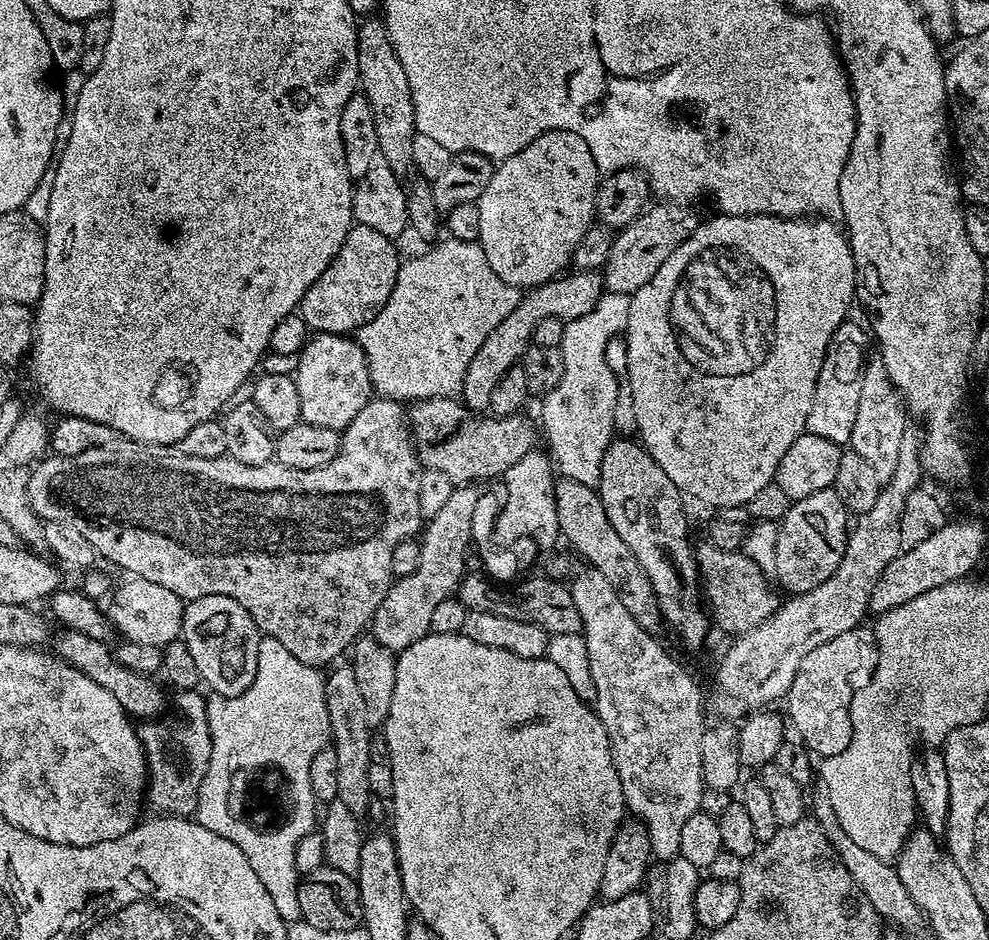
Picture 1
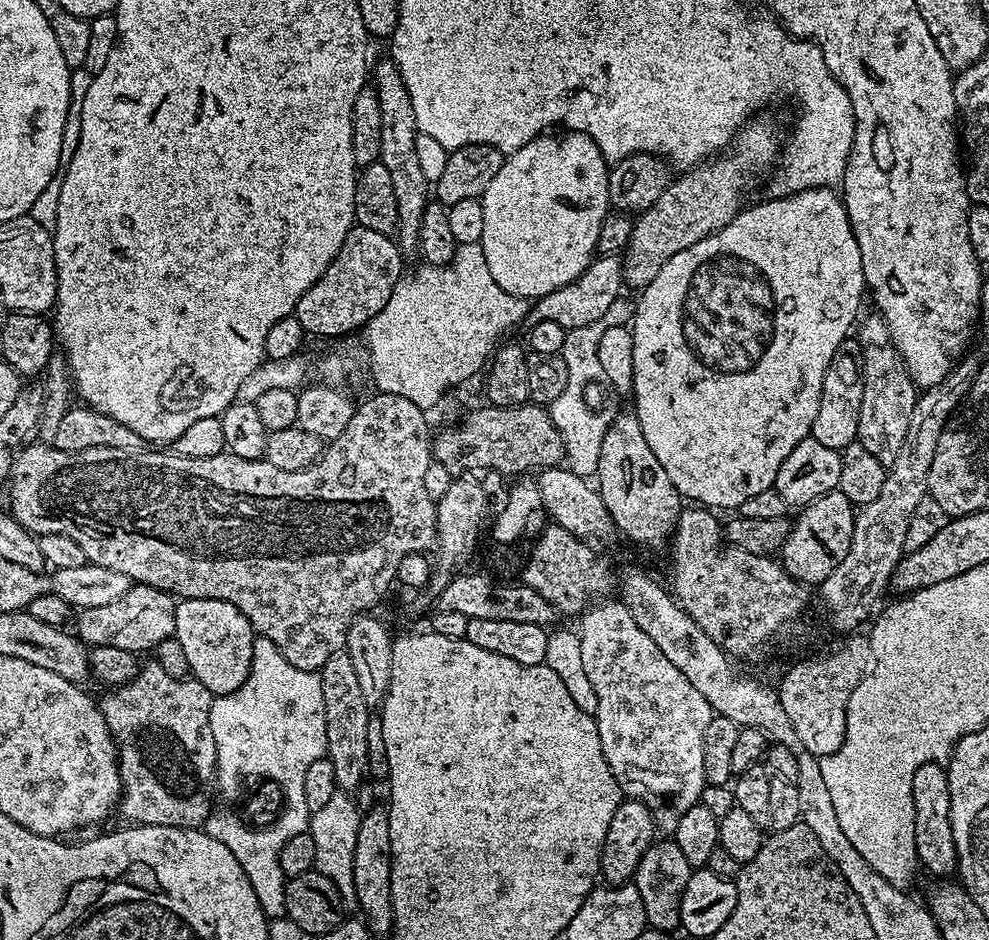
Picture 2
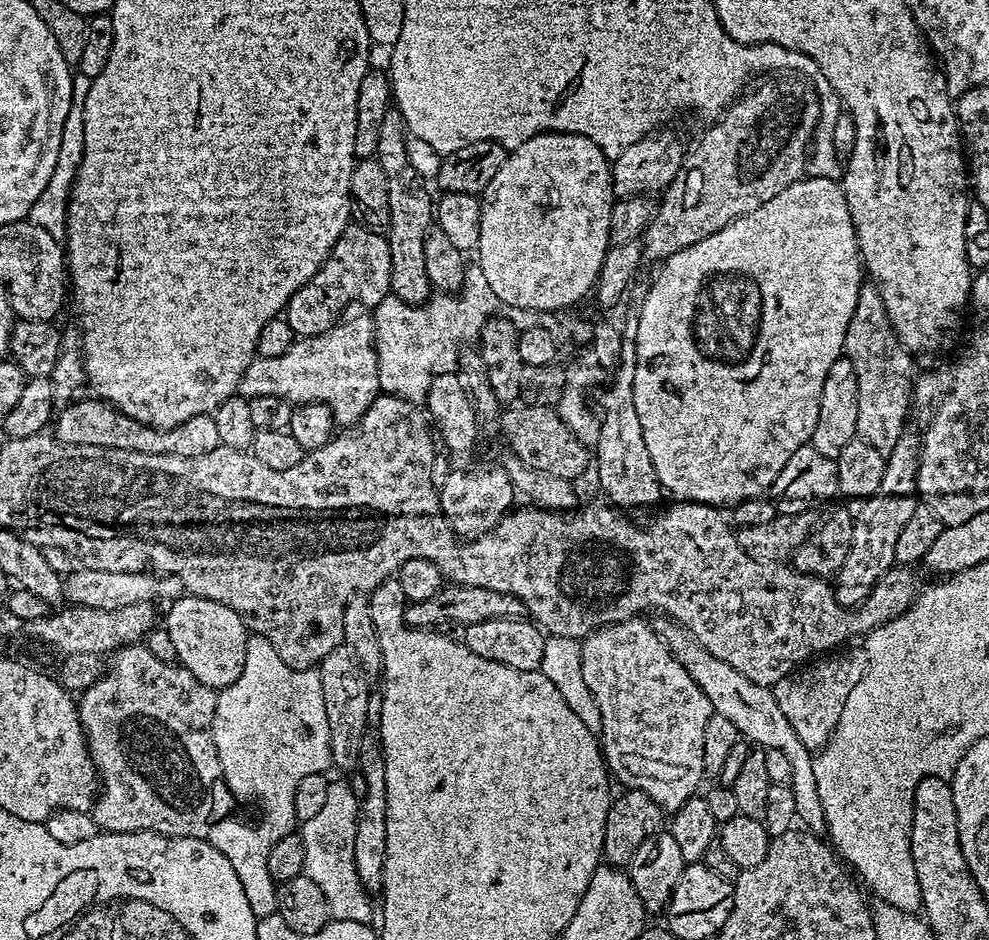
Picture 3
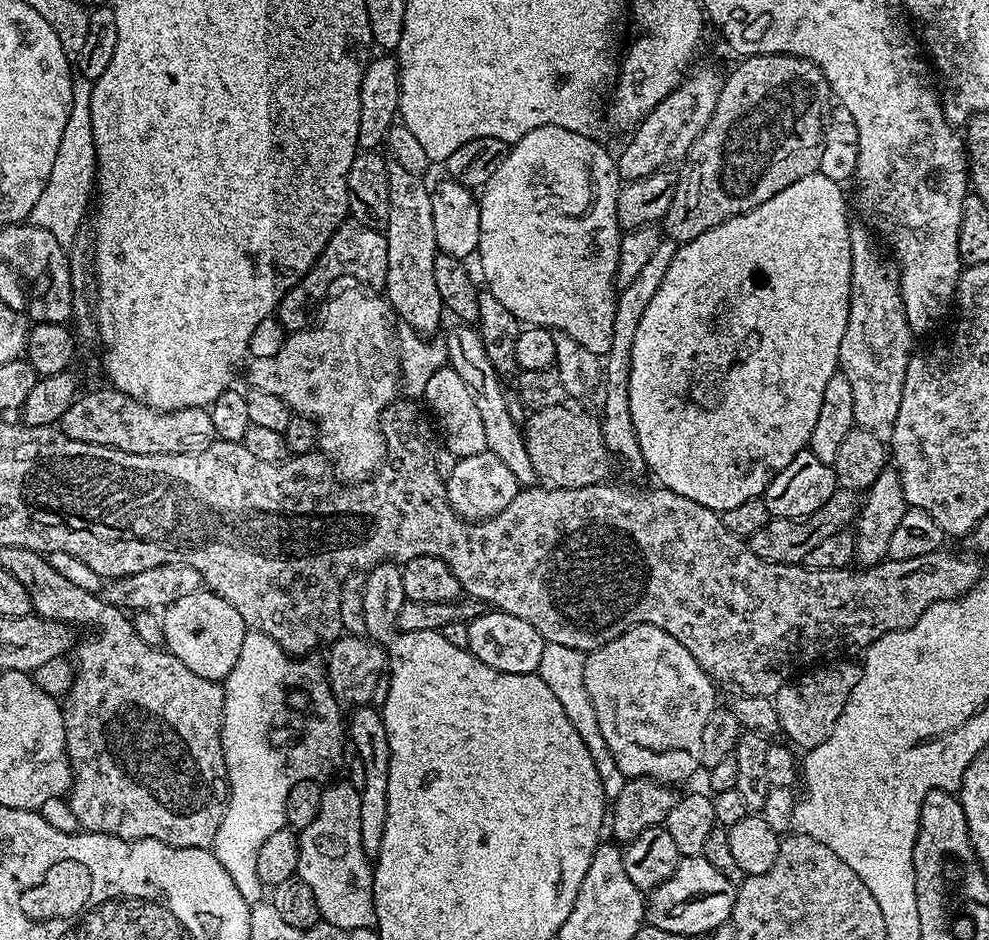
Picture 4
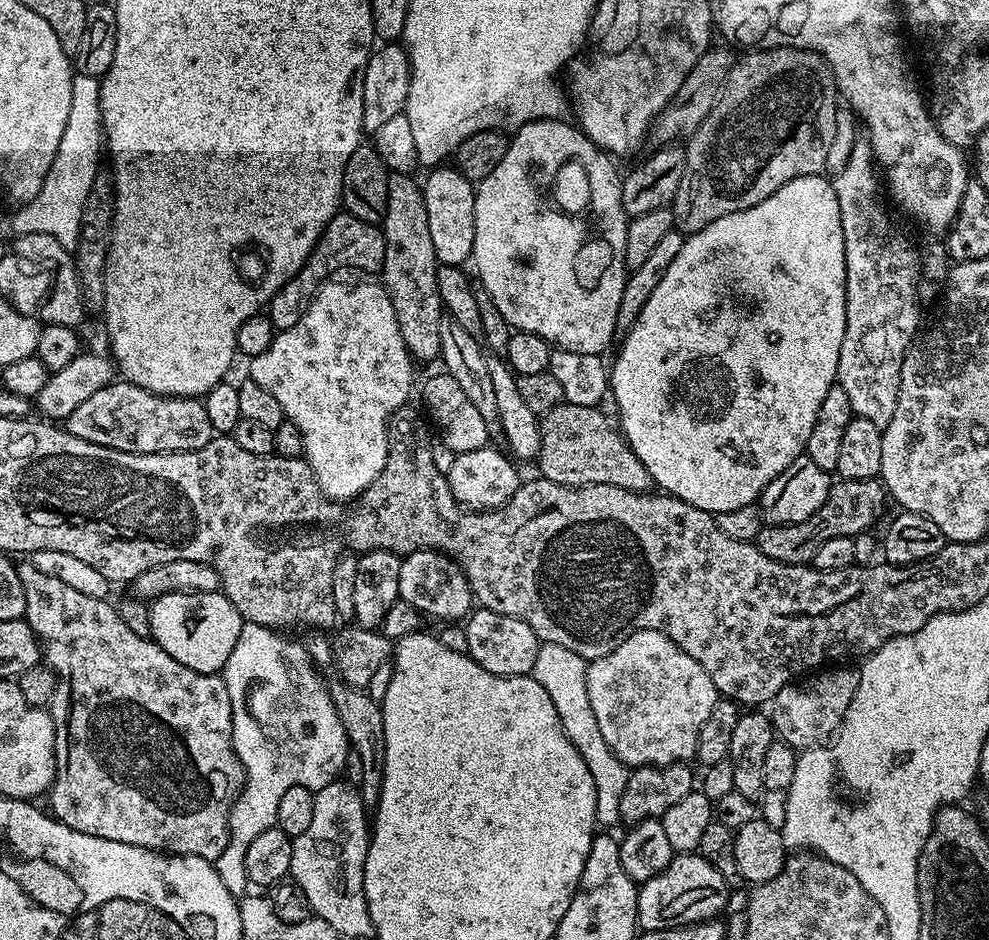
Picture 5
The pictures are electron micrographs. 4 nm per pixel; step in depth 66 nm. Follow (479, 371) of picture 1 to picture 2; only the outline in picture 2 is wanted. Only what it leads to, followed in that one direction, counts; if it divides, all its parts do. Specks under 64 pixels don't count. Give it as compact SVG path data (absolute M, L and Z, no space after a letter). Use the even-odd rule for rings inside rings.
M600 254L577 280L535 301L528 311L527 319L532 322L552 319L566 330L590 326L602 319L614 301L621 299L620 288L624 287L624 265L621 257L616 254Z

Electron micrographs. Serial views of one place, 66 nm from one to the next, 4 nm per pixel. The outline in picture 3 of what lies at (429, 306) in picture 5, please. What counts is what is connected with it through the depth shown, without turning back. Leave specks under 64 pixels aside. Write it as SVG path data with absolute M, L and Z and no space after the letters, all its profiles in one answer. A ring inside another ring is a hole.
M395 110L388 111L386 118L382 118L382 134L378 134L378 146L376 147L374 159L380 163L382 170L386 170L386 182L390 186L390 226L386 230L386 235L391 256L391 293L404 302L420 305L426 302L432 294L431 284L426 277L423 247L425 245L425 236L434 224L434 198L432 200L429 190L424 188L424 184L426 184L425 177L420 176L418 170L414 170L414 166L410 166L410 158L406 155L405 135L404 120L399 112Z

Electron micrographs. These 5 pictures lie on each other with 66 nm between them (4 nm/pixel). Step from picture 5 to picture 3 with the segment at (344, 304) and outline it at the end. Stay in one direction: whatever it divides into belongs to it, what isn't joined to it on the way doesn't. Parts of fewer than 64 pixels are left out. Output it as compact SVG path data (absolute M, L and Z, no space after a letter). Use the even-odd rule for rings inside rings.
M360 314L364 316L345 315L336 325L330 330L326 330L326 334L318 334L317 336L306 336L298 338L290 346L290 350L286 350L286 354L278 354L278 358L262 358L257 356L256 359L250 362L250 366L246 366L246 370L240 379L240 387L238 389L239 395L245 398L254 396L261 396L262 394L274 394L274 398L286 398L294 406L302 404L325 404L327 408L332 411L332 416L336 419L337 425L351 426L356 424L362 418L362 414L366 414L366 410L370 406L370 402L374 402L376 396L381 395L381 388L379 384L379 366L378 354L376 353L375 340L375 326L373 324L373 317L368 314Z

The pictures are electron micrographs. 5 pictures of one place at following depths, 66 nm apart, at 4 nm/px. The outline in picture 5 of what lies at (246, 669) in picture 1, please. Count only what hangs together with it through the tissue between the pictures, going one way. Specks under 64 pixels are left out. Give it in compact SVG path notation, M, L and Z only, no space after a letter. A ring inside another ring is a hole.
M223 591L218 592L171 592L151 601L148 609L151 639L155 640L170 658L190 666L195 672L219 673L238 642L238 634L246 622L238 610L228 601Z

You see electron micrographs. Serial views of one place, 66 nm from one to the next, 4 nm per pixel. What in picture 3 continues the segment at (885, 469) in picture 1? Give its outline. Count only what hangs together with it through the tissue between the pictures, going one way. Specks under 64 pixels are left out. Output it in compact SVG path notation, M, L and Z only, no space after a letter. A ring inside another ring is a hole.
M871 282L861 283L858 306L854 306L854 314L846 330L843 355L851 360L854 374L858 374L857 437L870 442L874 450L887 457L894 446L898 446L898 438L904 436L908 407L914 404L914 356L896 336L886 302L882 302L882 294Z

